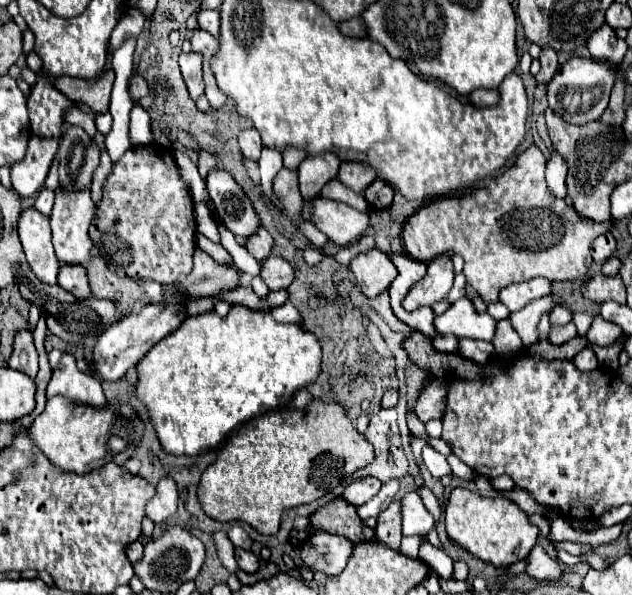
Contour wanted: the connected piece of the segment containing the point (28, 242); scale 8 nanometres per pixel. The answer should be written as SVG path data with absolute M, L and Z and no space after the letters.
M29 207L19 217L19 239L25 249L31 271L47 285L57 285L59 261L51 245L49 217L41 215L35 207Z

